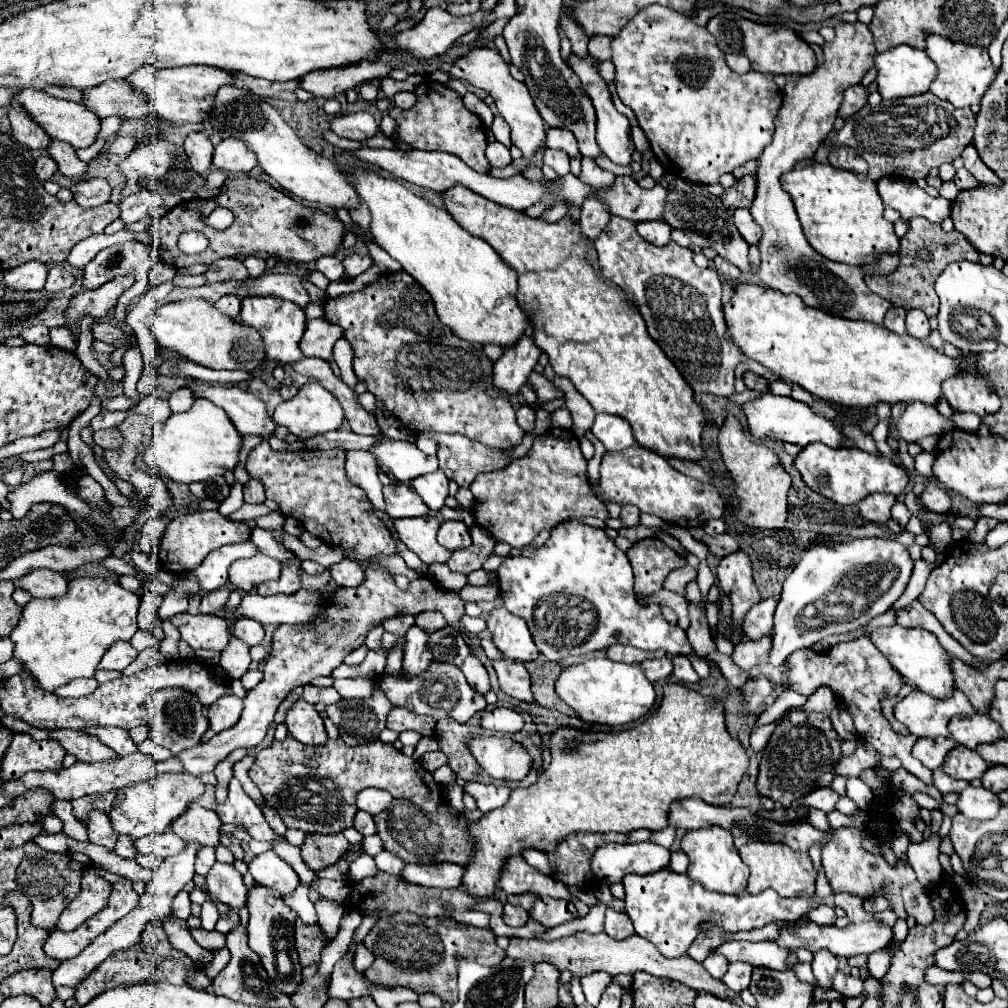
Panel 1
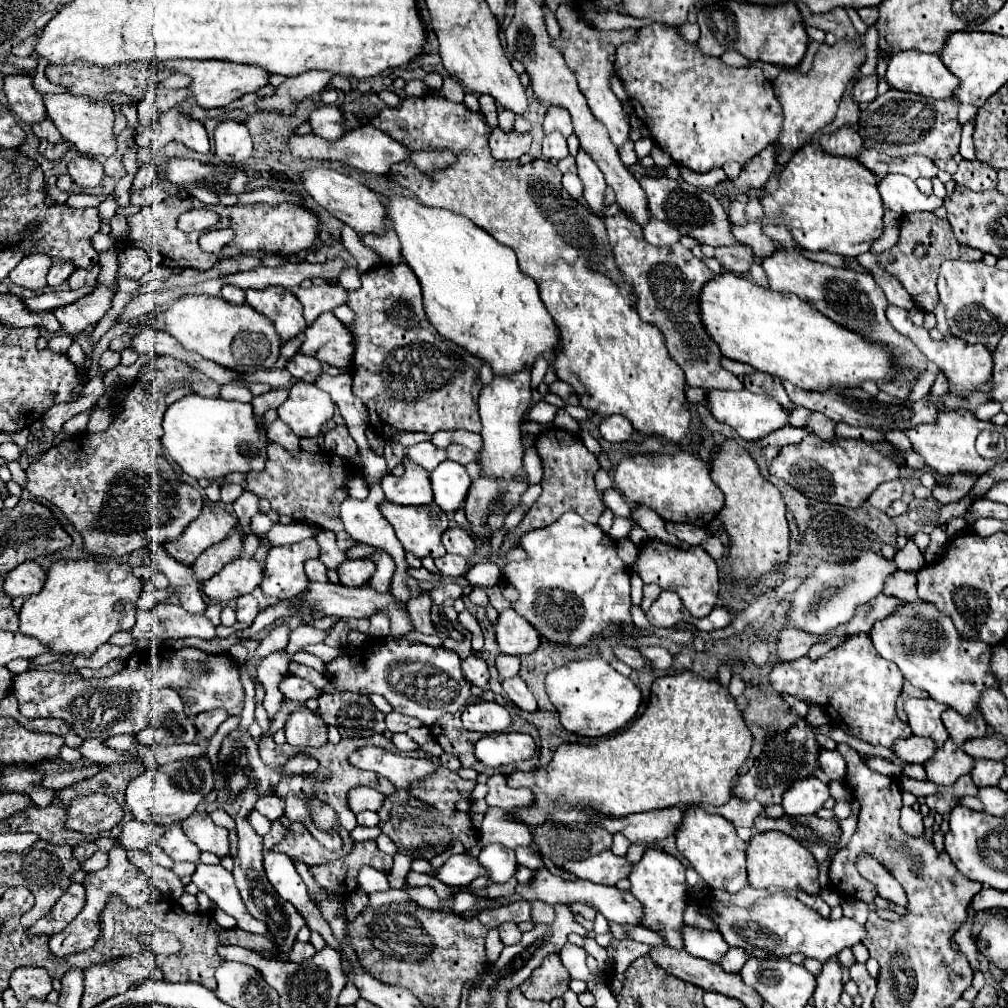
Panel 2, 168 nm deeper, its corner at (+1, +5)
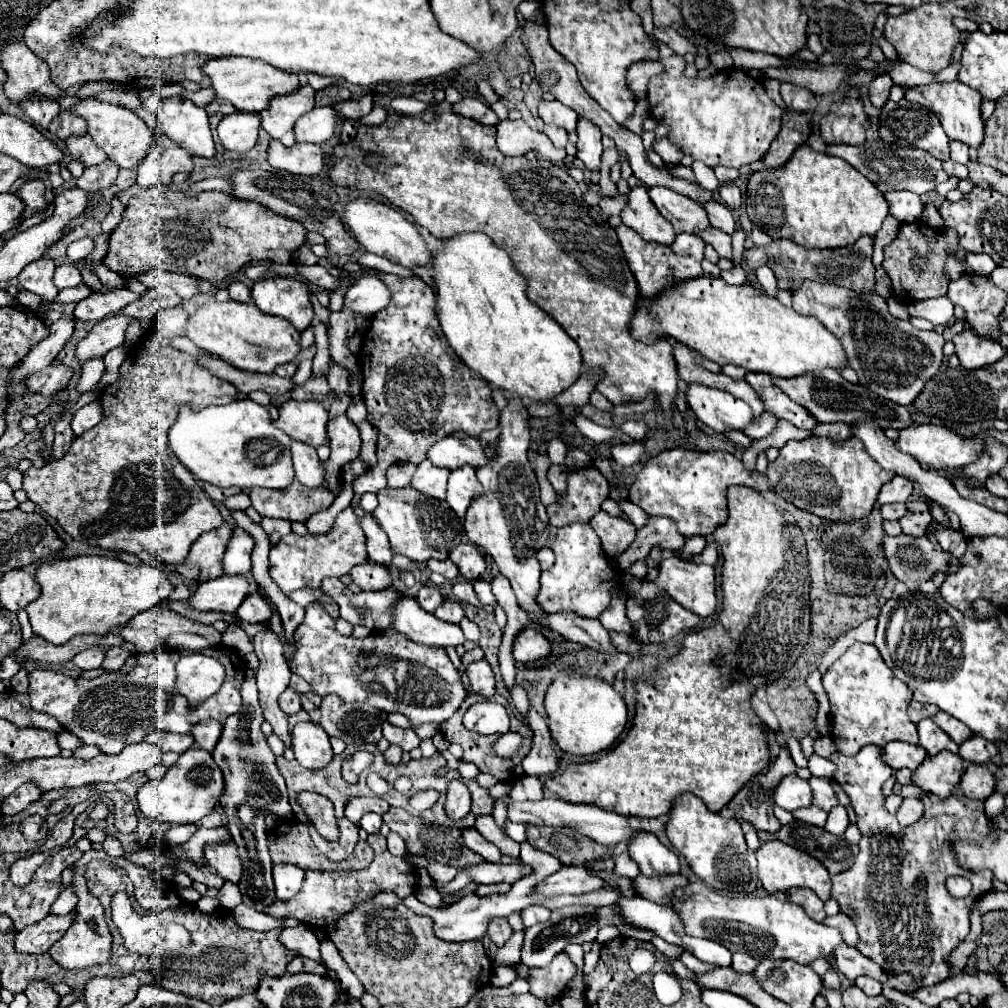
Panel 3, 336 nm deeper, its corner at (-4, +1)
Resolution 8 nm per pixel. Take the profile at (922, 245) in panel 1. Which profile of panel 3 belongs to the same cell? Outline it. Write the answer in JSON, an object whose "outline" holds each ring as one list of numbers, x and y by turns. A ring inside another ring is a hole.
{"outline":[[904,223,900,225,898,237,884,247,882,267,892,279,894,295,904,303,912,303,912,301,946,295,948,275,946,275,944,263,950,255,954,255,960,263,966,261,966,251,960,247,956,231,948,227,934,231,932,227,926,227,924,223]]}

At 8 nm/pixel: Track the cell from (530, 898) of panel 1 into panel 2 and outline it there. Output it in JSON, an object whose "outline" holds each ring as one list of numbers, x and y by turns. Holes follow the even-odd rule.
{"outline":[[515,877,504,884,490,882,486,887,486,897,491,899,506,897,515,893,515,887,518,882]]}

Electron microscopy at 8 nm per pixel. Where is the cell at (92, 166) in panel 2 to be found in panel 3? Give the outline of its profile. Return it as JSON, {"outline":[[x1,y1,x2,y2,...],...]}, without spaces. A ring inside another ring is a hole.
{"outline":[[86,133,80,135,80,137,66,139,66,147,68,147,72,159,82,163,84,167,100,165,106,159,106,153,100,151,100,147,96,147,96,143]]}

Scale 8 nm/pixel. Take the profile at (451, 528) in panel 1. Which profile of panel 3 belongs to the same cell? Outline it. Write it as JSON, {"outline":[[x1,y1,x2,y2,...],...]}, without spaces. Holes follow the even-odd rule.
{"outline":[[460,543,450,551,450,559,458,565,460,575,470,581,478,581,486,573,484,555,478,551,474,543]]}

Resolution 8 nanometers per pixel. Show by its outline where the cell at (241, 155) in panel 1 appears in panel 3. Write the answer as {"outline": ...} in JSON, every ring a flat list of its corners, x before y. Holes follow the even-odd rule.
{"outline":[[232,113,218,125,218,137,226,151,248,153,258,141,260,115,258,113]]}

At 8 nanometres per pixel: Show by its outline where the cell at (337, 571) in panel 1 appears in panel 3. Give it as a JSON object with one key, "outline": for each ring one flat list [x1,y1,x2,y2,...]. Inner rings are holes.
{"outline":[[360,563,350,571,352,583,362,591,382,591,392,585,392,577,384,565,378,563]]}

